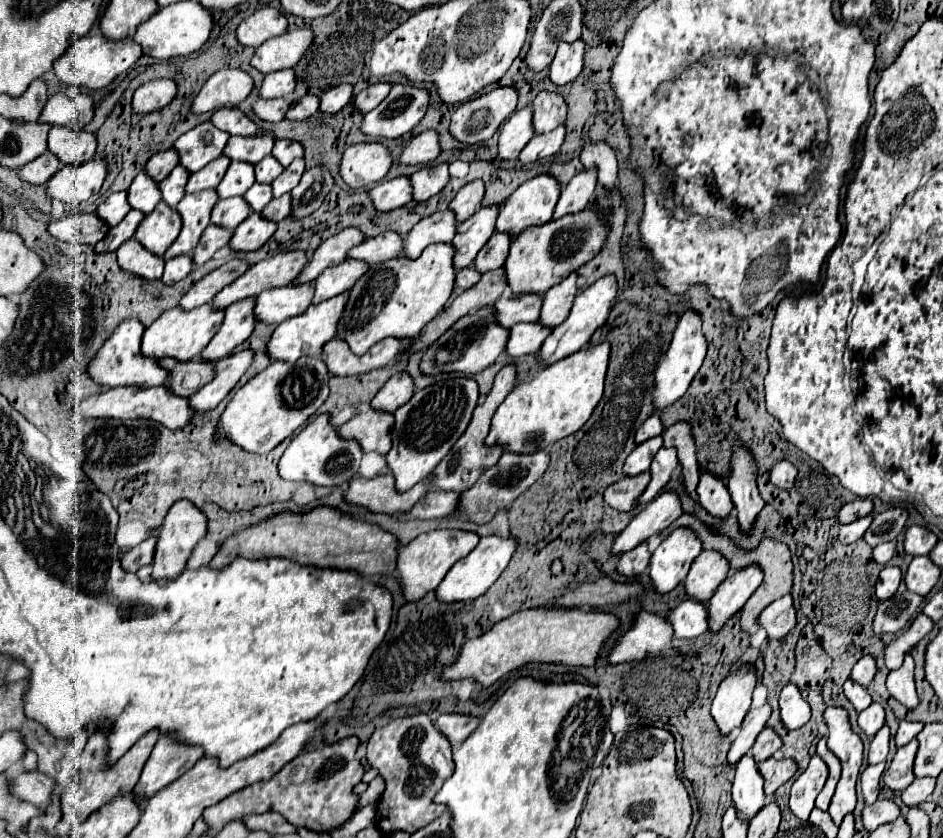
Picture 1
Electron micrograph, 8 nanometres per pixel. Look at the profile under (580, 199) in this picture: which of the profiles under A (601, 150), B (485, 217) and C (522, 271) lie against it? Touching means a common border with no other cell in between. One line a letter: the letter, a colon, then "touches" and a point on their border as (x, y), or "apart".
A: touches (595, 173)
B: apart
C: touches (571, 213)

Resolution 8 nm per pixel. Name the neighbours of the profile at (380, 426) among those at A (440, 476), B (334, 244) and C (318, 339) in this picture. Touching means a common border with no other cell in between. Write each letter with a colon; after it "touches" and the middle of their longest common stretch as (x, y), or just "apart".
A: apart
B: apart
C: apart

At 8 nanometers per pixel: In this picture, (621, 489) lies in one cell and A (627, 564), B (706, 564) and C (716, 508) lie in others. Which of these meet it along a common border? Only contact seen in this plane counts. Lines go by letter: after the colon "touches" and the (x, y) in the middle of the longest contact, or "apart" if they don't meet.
A: apart
B: apart
C: apart

